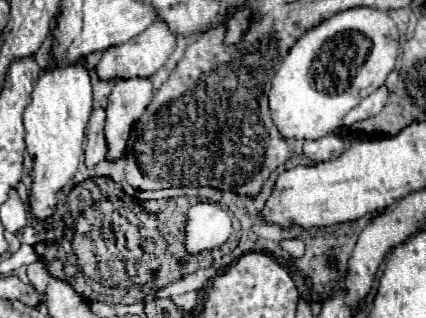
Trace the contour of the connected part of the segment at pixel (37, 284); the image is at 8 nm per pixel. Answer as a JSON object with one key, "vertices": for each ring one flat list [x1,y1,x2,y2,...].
{"vertices":[[34,262,28,266,28,278,30,278,30,284,38,290,38,292,44,292,46,286,48,286,48,280,50,280,50,274,46,270,46,266,42,262]]}

